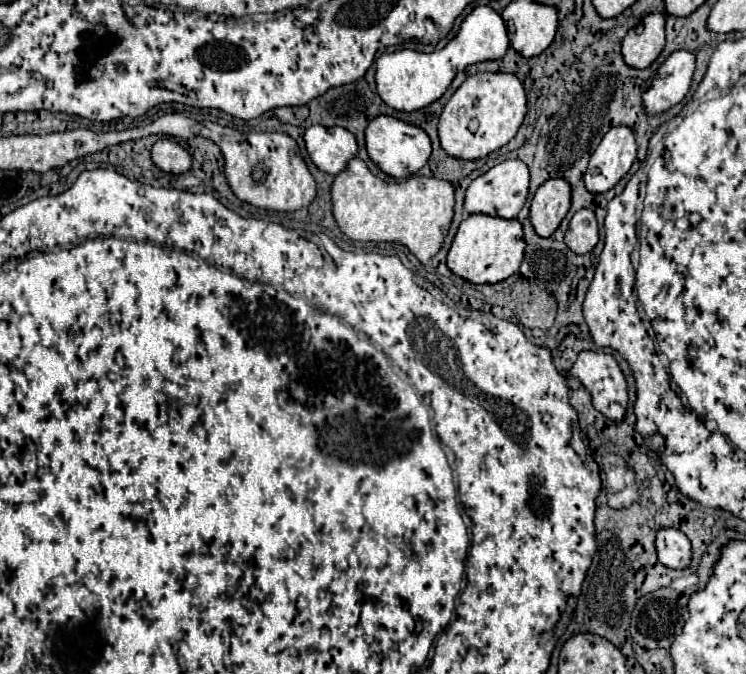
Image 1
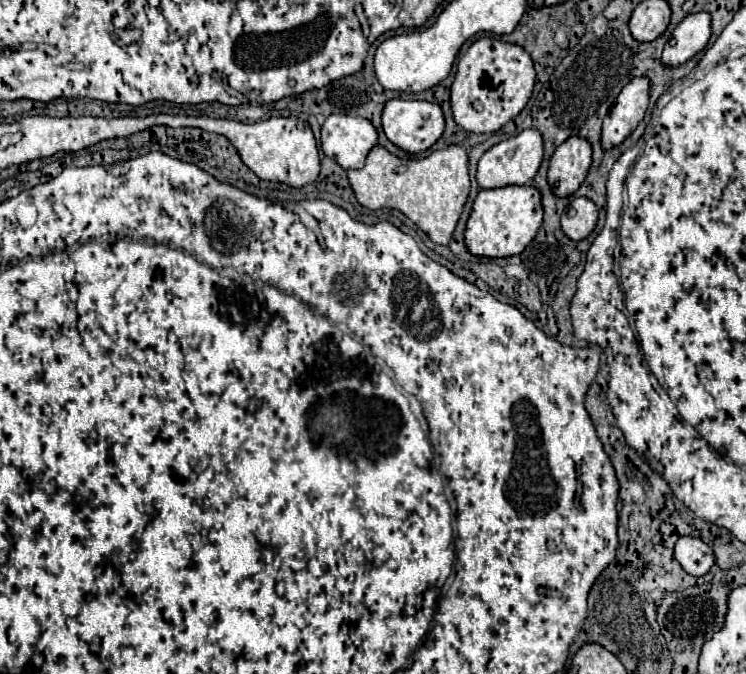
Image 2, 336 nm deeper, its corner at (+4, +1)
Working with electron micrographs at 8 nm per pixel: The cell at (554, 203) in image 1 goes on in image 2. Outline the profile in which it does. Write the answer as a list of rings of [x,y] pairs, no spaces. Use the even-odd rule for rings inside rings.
[[[569,137],[563,141],[549,161],[547,183],[555,197],[569,197],[573,195],[591,165],[591,145],[585,139]]]

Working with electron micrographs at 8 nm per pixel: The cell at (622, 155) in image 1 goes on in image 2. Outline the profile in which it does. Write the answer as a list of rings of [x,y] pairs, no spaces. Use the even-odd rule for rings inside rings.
[[[637,77],[629,81],[621,89],[611,113],[603,119],[601,145],[605,151],[623,143],[633,133],[633,129],[643,121],[647,105],[649,105],[649,79]]]

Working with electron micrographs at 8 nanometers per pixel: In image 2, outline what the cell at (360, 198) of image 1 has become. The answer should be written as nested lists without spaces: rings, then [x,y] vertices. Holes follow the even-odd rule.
[[[375,145],[367,155],[365,167],[359,171],[347,171],[347,179],[359,205],[373,211],[399,209],[421,231],[425,231],[433,243],[447,245],[469,195],[467,151],[461,145],[451,145],[433,151],[425,159],[399,159]]]

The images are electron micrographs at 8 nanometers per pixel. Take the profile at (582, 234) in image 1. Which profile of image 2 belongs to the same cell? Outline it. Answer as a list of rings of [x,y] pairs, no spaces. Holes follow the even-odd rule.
[[[587,197],[573,199],[573,203],[561,215],[563,233],[573,241],[585,239],[595,229],[595,225],[597,225],[597,207]]]

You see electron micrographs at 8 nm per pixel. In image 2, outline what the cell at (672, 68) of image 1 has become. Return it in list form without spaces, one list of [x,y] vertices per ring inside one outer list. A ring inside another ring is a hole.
[[[709,13],[687,15],[673,31],[671,39],[663,49],[663,65],[685,65],[695,53],[707,47],[711,37],[711,17]]]

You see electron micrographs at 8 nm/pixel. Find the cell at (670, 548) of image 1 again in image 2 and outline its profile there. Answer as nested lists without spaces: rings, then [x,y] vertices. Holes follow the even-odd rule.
[[[679,537],[675,543],[675,559],[689,575],[705,575],[715,563],[711,547],[697,537]]]

